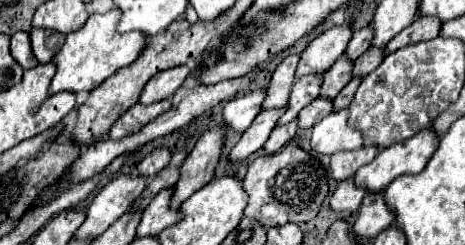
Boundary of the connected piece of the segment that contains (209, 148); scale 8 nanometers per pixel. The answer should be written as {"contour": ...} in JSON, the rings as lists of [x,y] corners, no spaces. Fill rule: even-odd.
{"contour":[[[212,127],[208,129],[190,151],[186,161],[180,167],[180,181],[174,187],[172,195],[172,209],[178,209],[182,201],[186,201],[196,189],[202,189],[216,171],[224,147],[224,129]]]}

